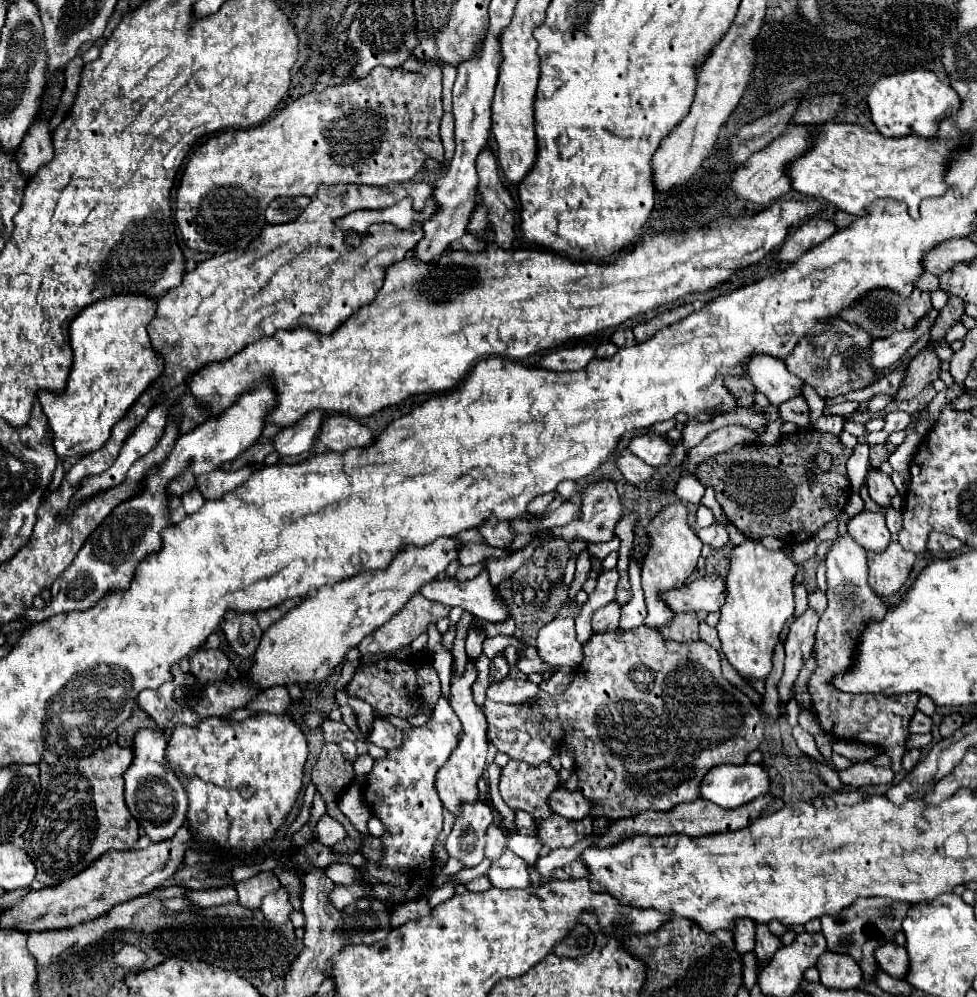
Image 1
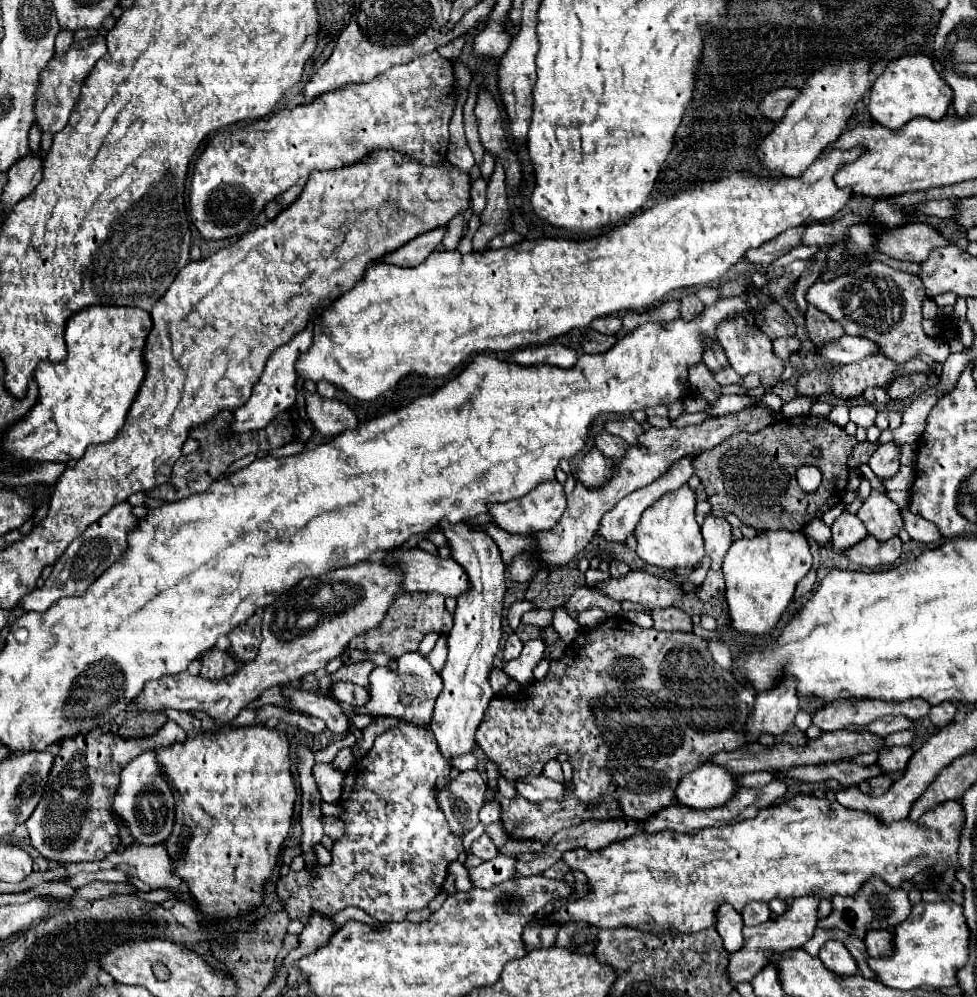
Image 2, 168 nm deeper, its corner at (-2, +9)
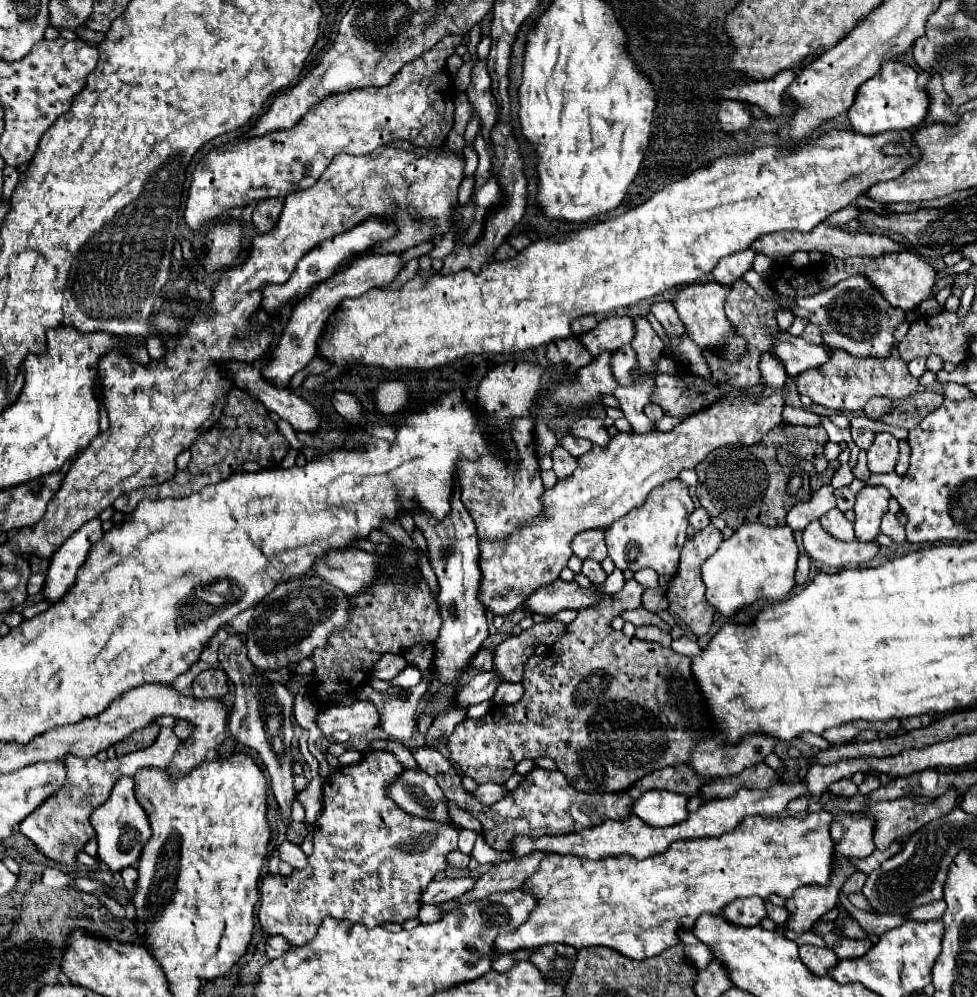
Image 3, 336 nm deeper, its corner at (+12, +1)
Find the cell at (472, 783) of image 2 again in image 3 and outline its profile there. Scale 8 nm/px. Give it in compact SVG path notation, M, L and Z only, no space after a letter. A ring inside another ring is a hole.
M405 769L405 773L389 785L389 799L409 815L451 823L441 787L421 769Z

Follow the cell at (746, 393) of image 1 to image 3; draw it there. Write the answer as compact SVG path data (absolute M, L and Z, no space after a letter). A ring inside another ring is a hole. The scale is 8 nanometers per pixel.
M663 301L663 303L653 303L651 305L651 313L655 315L655 319L663 325L663 329L669 333L669 335L685 335L685 325L681 323L675 307L669 303L669 301Z

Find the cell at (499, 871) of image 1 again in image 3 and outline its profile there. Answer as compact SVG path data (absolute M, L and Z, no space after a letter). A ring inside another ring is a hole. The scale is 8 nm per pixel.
M441 879L441 881L431 881L427 887L425 887L425 893L421 893L421 903L445 903L445 901L451 901L451 899L457 899L461 897L463 893L467 893L471 887L475 885L475 879Z

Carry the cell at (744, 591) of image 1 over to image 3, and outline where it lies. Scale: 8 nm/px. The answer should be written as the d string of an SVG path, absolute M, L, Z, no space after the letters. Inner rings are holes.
M761 523L755 525L741 525L729 539L725 539L719 549L701 565L701 579L707 587L705 597L707 601L721 613L721 615L733 615L739 607L745 607L761 597L775 597L783 599L791 593L795 587L795 569L797 569L797 545L793 539L793 531L789 525L785 527L765 527Z

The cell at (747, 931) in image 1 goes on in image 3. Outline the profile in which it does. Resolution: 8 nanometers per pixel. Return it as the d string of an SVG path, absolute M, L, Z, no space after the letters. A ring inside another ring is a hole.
M681 931L679 933L681 943L685 945L685 957L689 957L689 961L693 961L693 967L697 967L697 971L705 969L711 961L713 961L713 953L709 951L707 945L703 945L701 941L697 941L697 937L689 931Z

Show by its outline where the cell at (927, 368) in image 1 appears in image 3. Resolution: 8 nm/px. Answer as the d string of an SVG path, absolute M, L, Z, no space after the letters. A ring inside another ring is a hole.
M875 397L873 401L869 401L865 405L863 411L865 411L865 415L869 419L879 419L879 417L883 417L883 415L889 413L889 405L891 405L891 401L887 397Z

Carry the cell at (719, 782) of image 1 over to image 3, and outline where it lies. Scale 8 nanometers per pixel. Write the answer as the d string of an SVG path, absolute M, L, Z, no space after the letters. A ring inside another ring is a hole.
M649 791L643 793L633 805L631 813L635 817L641 817L647 825L653 827L669 827L677 825L687 817L687 797L669 793L669 791Z

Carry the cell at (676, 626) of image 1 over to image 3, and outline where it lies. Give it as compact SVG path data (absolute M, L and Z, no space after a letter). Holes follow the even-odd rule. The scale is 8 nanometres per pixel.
M643 625L643 627L637 627L637 633L635 633L637 639L645 639L645 641L655 641L655 643L661 643L663 647L669 647L671 645L671 635L669 631L663 631L655 625Z

